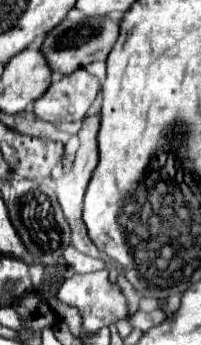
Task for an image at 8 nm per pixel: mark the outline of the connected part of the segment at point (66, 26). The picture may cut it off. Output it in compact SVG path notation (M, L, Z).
M87 17L81 19L79 23L63 21L45 35L45 41L41 43L39 49L47 59L47 63L51 65L51 71L69 75L85 67L87 63L105 59L107 53L111 51L111 45L117 41L117 35L119 35L119 21L111 21L109 17Z

